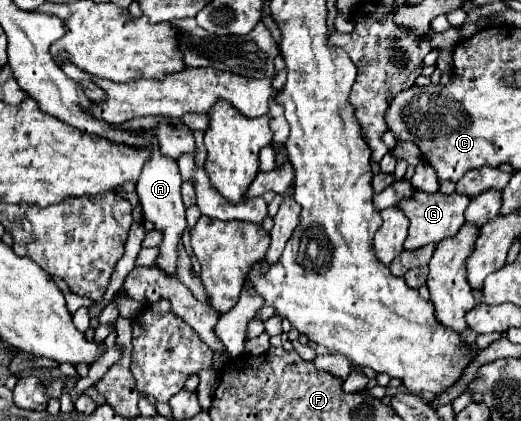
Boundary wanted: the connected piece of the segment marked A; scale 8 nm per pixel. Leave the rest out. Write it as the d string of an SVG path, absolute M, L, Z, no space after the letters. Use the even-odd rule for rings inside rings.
M153 148L151 158L147 160L139 182L137 182L137 194L139 194L139 202L143 206L143 216L145 220L149 220L155 230L159 230L163 234L163 244L159 244L157 248L157 268L161 268L167 276L177 276L177 256L179 256L179 242L181 242L181 232L187 228L185 222L185 206L181 200L181 174L179 174L179 166L173 158L163 156L157 148Z

